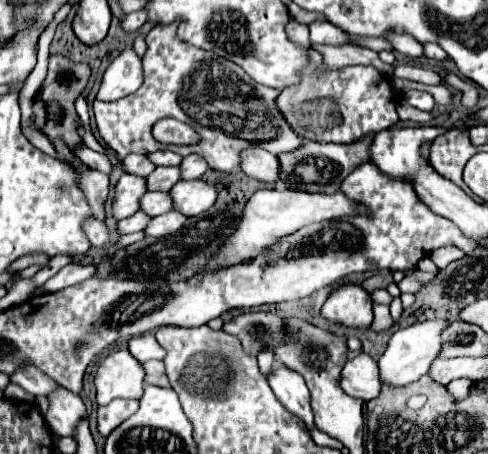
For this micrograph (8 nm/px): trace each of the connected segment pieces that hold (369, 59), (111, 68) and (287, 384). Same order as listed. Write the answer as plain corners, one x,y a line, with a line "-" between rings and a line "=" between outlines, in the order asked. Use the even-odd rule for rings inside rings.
311,44
313,50
321,52
323,56
323,64
325,68
343,68
343,66
351,66
351,64
369,64
375,66
381,74
385,76
393,76
393,66
381,62
379,54
363,48
363,46
355,46
355,44
345,44
345,46
321,46
321,44
=
125,46
125,50
107,66
103,74
103,82
97,94
97,100
119,100
137,92
143,84
143,64
141,56
133,50
133,46
=
279,366
273,368
269,376
269,386
273,388
275,396
279,402
297,418
301,418
307,426
307,430
315,430
315,420
313,420
313,410
311,410
311,396
309,388
305,384
305,378
301,378
297,372

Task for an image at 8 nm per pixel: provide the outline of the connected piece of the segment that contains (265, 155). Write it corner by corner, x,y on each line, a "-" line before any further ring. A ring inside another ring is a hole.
253,148
241,154
241,170
261,182
279,182
281,162
271,152

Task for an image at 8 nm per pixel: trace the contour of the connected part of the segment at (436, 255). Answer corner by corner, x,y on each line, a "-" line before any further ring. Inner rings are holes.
445,246
445,248
439,248
439,250
433,250
431,252
431,260
433,260
433,264
439,268
439,270
443,270
447,264
451,264
453,260
457,260
457,258
461,258
461,256
465,256
459,248
455,248
455,246

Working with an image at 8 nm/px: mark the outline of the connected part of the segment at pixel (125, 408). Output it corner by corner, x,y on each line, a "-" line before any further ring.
113,400
97,410
97,422
101,436
109,436
119,424
123,424
139,408
139,400

